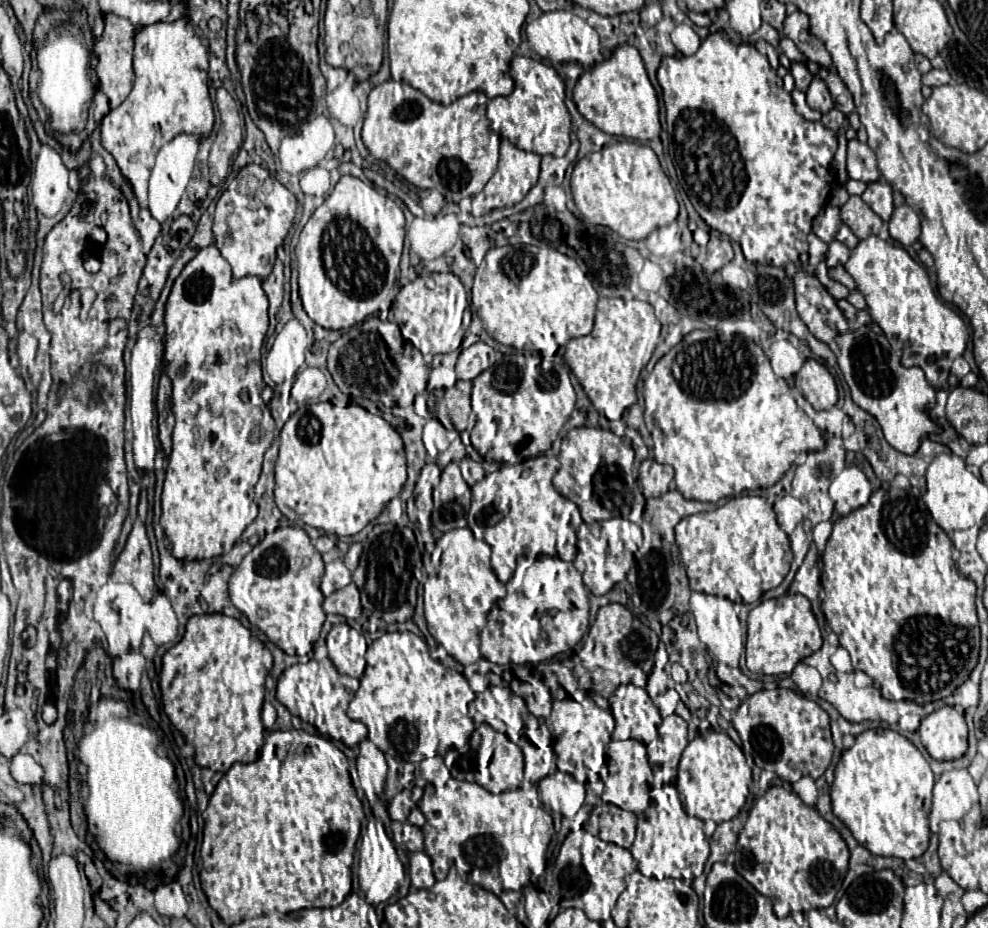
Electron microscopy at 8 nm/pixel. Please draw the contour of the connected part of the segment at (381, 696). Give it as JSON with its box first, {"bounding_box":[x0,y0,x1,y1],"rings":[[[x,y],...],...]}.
{"bounding_box":[348,632,476,762],"rings":[[[388,632],[368,646],[366,662],[360,688],[348,706],[348,716],[366,724],[368,740],[386,756],[408,762],[432,758],[438,754],[440,730],[460,730],[460,746],[470,740],[476,726],[468,716],[468,704],[476,694],[460,672],[430,658],[422,637],[412,632]]]}

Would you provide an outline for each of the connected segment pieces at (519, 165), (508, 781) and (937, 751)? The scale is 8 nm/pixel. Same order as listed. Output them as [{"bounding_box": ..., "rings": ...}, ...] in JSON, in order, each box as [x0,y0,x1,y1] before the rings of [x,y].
[{"bounding_box":[472,138,540,216],"rings":[[[502,138],[498,167],[490,182],[484,186],[484,190],[472,198],[472,214],[480,216],[490,212],[492,208],[506,208],[506,206],[518,204],[538,182],[538,176],[540,176],[540,156],[532,152],[524,152],[514,144],[510,144],[506,138]]]},{"bounding_box":[488,734,524,794],"rings":[[[496,734],[492,752],[494,752],[494,756],[492,756],[492,762],[490,762],[490,768],[488,768],[488,770],[490,770],[490,780],[492,780],[492,784],[488,786],[488,790],[490,790],[492,794],[500,794],[500,792],[504,792],[504,790],[518,788],[524,779],[524,758],[522,750],[520,750],[516,744],[512,744],[512,742],[506,738],[506,734]]]},{"bounding_box":[918,706,968,760],"rings":[[[944,706],[932,712],[922,720],[918,734],[934,760],[956,760],[966,754],[968,726],[962,708]]]}]

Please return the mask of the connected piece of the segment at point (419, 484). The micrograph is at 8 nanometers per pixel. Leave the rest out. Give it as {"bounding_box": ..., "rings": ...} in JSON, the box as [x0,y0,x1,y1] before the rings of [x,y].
{"bounding_box":[413,462,440,526],"rings":[[[434,462],[426,464],[420,472],[420,476],[418,476],[413,493],[414,498],[416,498],[416,508],[418,508],[418,514],[420,514],[418,520],[420,520],[421,525],[429,526],[430,524],[428,520],[430,520],[433,509],[432,493],[434,486],[438,486],[438,482],[440,482],[440,468]]]}

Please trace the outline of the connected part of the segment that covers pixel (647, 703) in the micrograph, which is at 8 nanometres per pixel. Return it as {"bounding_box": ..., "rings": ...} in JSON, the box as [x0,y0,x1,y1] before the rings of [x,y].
{"bounding_box":[610,684,662,740],"rings":[[[624,684],[610,696],[610,710],[616,720],[616,730],[612,732],[614,740],[644,740],[648,738],[648,730],[642,728],[652,728],[654,732],[662,722],[662,716],[646,690],[634,684]]]}

